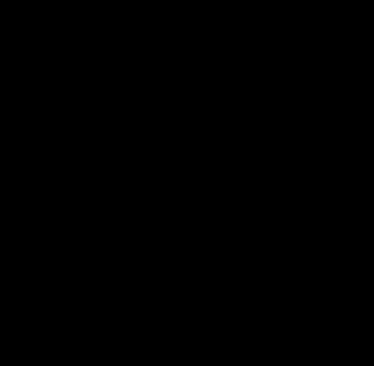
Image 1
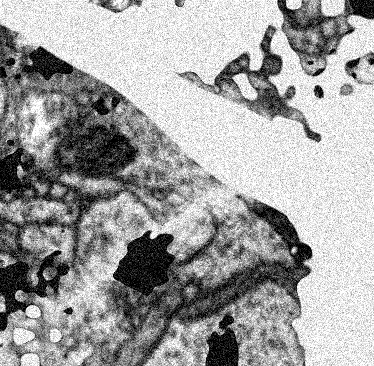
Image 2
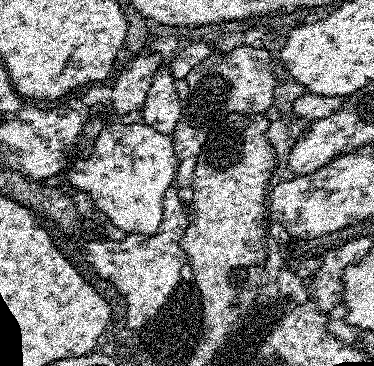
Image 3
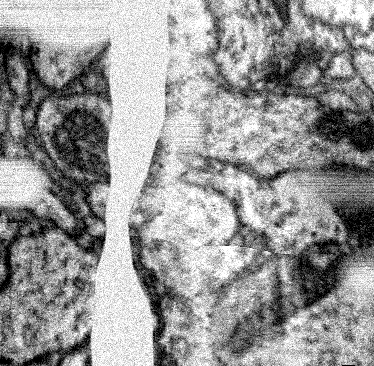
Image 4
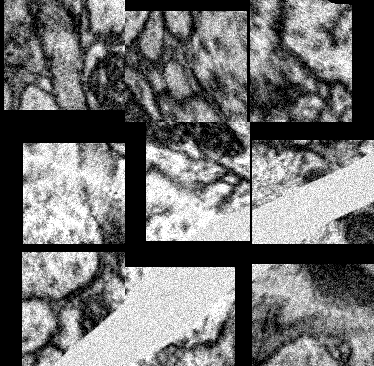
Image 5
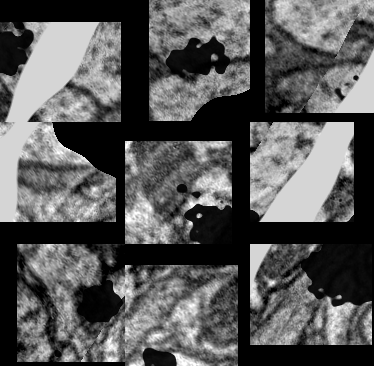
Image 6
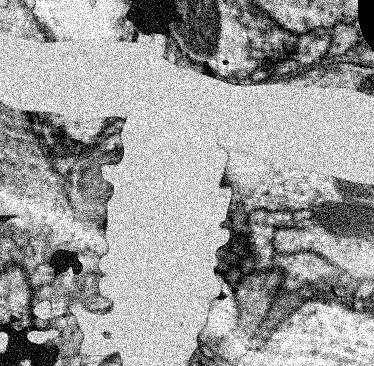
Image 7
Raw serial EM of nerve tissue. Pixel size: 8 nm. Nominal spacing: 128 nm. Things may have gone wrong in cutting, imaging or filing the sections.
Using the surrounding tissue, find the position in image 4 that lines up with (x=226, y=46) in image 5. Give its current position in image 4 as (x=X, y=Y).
(x=244, y=41)

